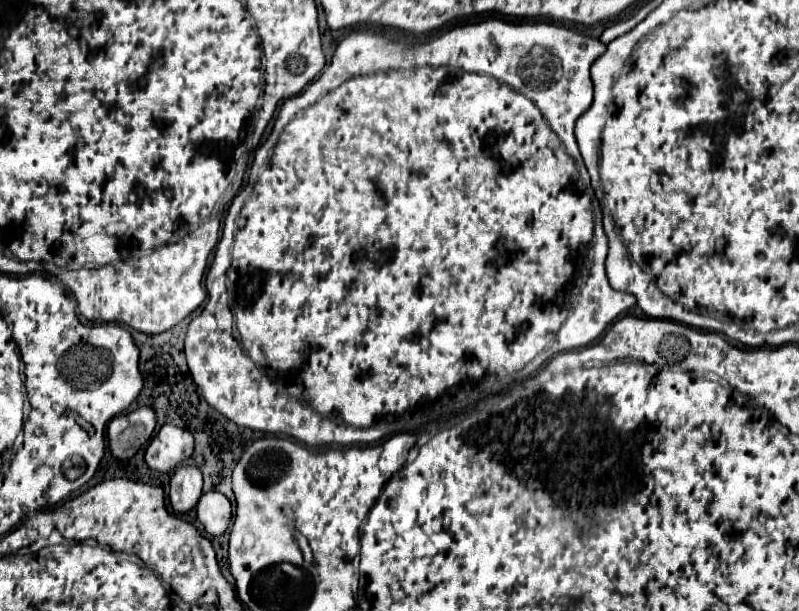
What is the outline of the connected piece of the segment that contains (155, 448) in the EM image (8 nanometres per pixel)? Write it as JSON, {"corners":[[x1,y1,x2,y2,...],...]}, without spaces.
{"corners":[[163,424,145,450,145,462,159,472,173,472,181,460,193,452,193,436,189,430]]}

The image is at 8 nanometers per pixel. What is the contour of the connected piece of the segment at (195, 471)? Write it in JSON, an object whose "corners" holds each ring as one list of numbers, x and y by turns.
{"corners":[[179,466,171,474,171,488,169,488,169,500,177,514,191,510,203,488,203,476,197,466]]}

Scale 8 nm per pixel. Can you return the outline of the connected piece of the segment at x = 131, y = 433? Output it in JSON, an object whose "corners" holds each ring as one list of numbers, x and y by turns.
{"corners":[[137,408,125,416,117,416,107,426,109,450,119,460,129,460,137,454,139,446,147,444,155,430,155,412,153,408]]}

